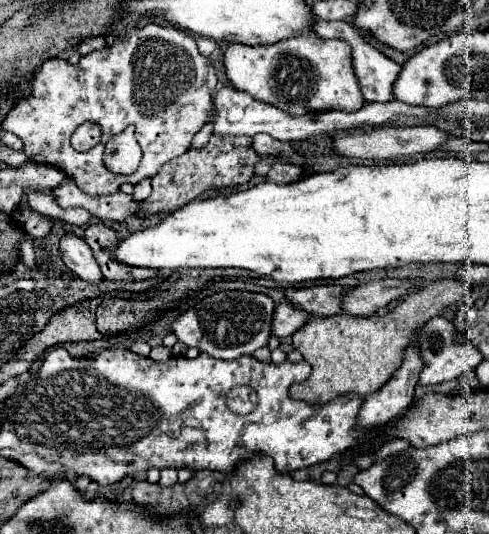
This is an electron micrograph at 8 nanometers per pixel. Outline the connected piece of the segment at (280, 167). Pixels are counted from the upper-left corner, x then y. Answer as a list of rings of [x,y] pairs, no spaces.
[[[275,162],[271,166],[271,172],[267,176],[269,182],[275,184],[289,184],[289,182],[297,182],[301,178],[301,168],[293,166],[293,164],[285,164],[285,162]]]

